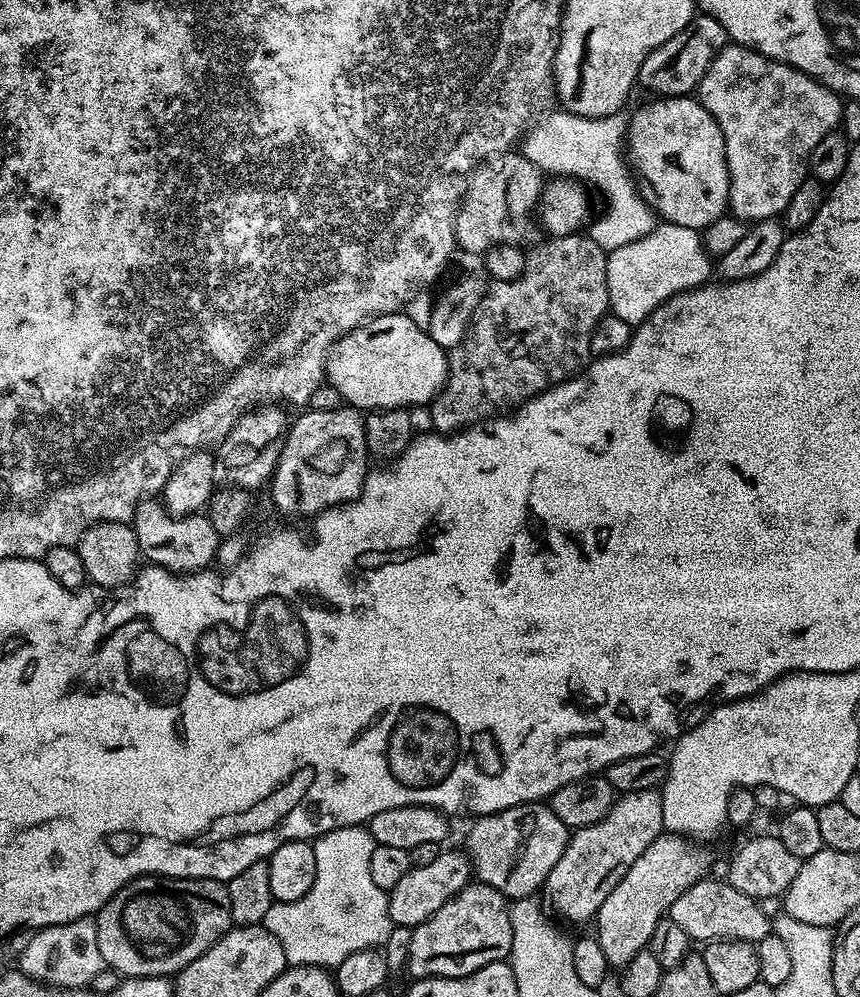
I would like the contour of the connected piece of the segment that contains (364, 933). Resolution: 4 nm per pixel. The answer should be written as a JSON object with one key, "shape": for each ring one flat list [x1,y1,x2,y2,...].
{"shape":[[355,824,330,830,311,841,316,859,314,886,298,902,273,903,266,910,264,928,282,942,289,965,313,964,334,970,350,954,388,943,394,927,388,916,388,892,374,886,370,857,377,842,367,827]]}

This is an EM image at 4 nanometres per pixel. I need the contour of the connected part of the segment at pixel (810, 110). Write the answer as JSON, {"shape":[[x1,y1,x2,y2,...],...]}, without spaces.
{"shape":[[731,42,725,44,714,62,710,62,698,89,698,99,718,122,726,142,728,212,745,222,776,218,788,209,794,190,809,179,808,159,814,154,814,146,839,125,842,107,841,97,827,83,806,75,799,68]]}

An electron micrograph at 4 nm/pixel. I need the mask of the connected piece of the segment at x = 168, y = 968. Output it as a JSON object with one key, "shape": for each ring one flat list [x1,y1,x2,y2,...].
{"shape":[[138,876,114,894,101,906,94,916,98,930,98,950,102,950,105,965,121,977,166,976,180,972,194,962,210,946,216,943,233,927,230,914,230,894,218,880,178,880,171,876]]}

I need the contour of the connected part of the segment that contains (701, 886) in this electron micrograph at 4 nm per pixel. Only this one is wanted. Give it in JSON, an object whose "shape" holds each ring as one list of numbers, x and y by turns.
{"shape":[[705,878,690,886,686,894,681,894,668,908,667,919,678,925,689,941,711,942,713,940,744,940,748,944,766,938,772,932,772,920,763,912,761,901,734,890,727,879]]}

